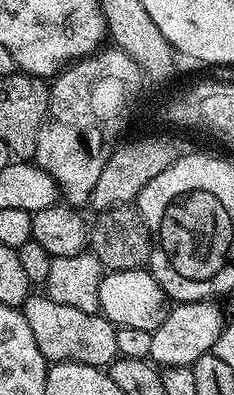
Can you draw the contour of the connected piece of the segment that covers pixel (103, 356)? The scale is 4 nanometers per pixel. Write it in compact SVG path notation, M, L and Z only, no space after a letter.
M45 295L29 296L22 304L21 311L29 323L29 331L33 331L33 339L37 339L37 347L41 347L41 355L48 362L72 361L78 365L107 367L119 357L116 326L99 313L77 311L77 307L53 303L53 299Z

